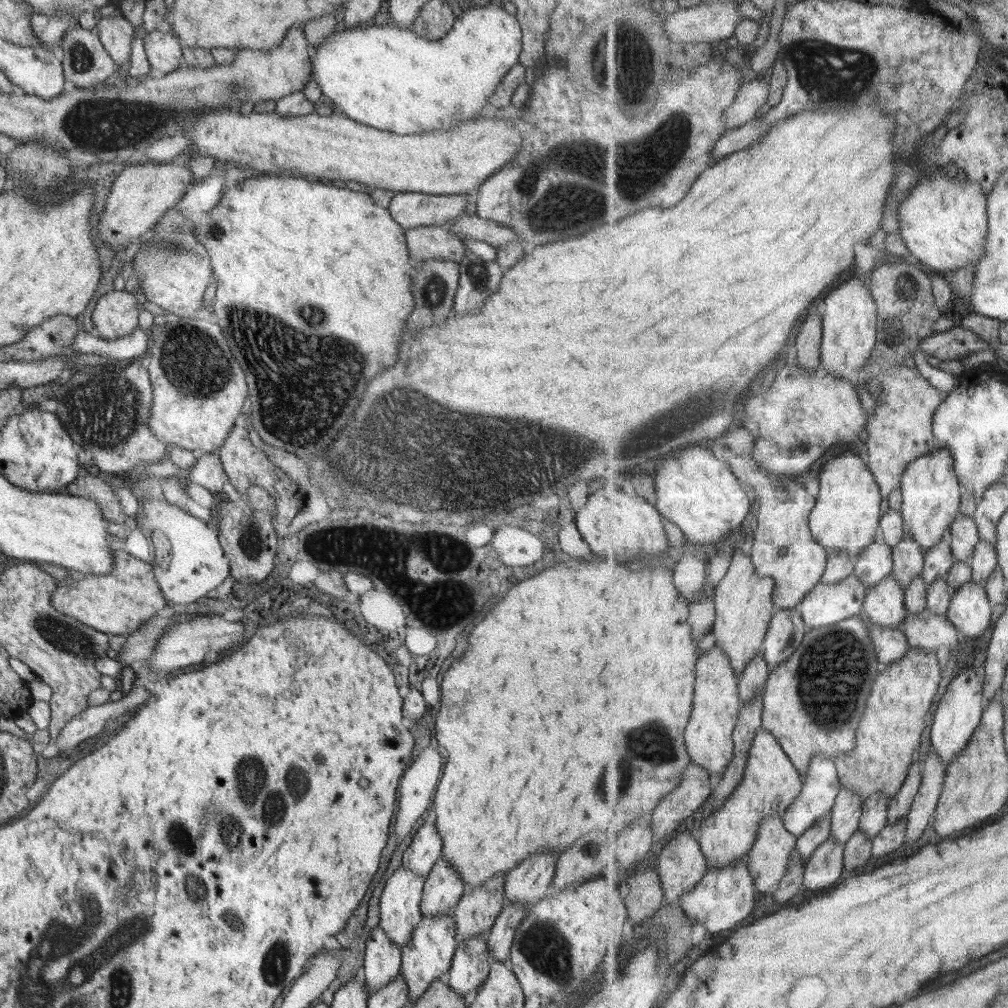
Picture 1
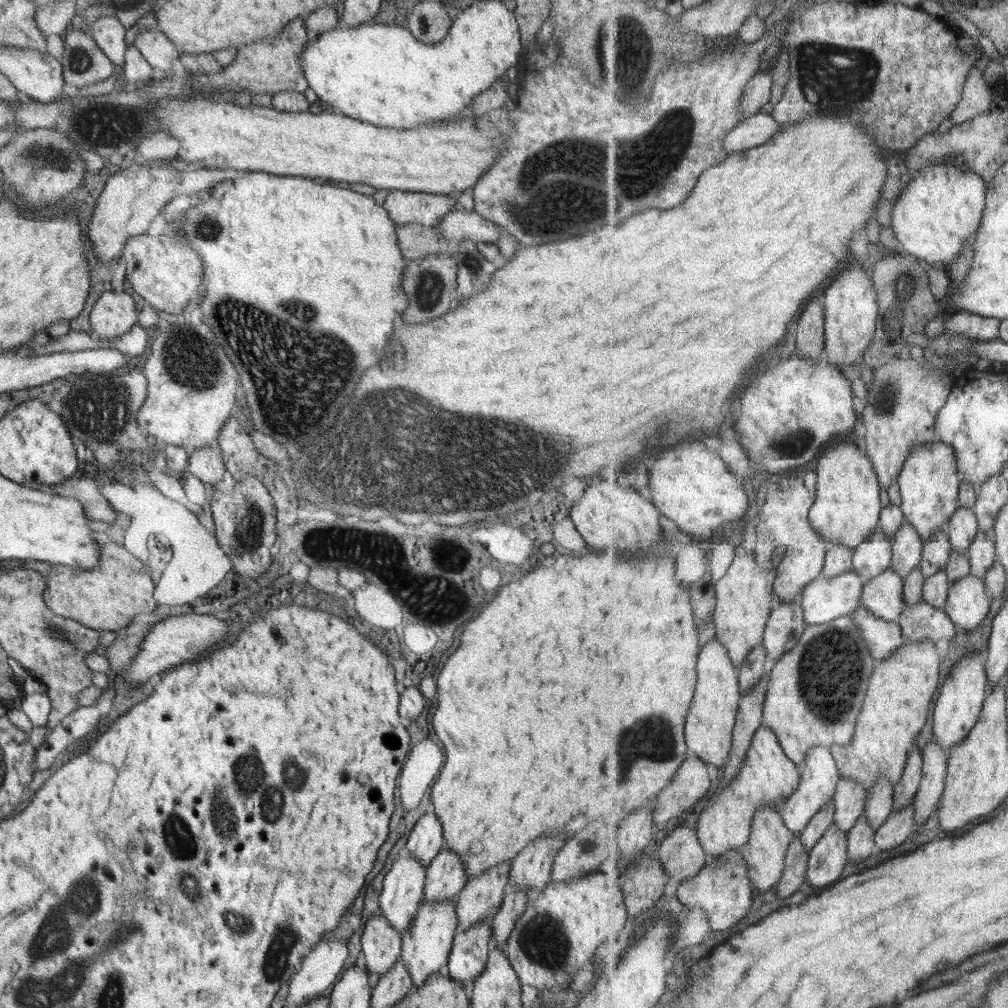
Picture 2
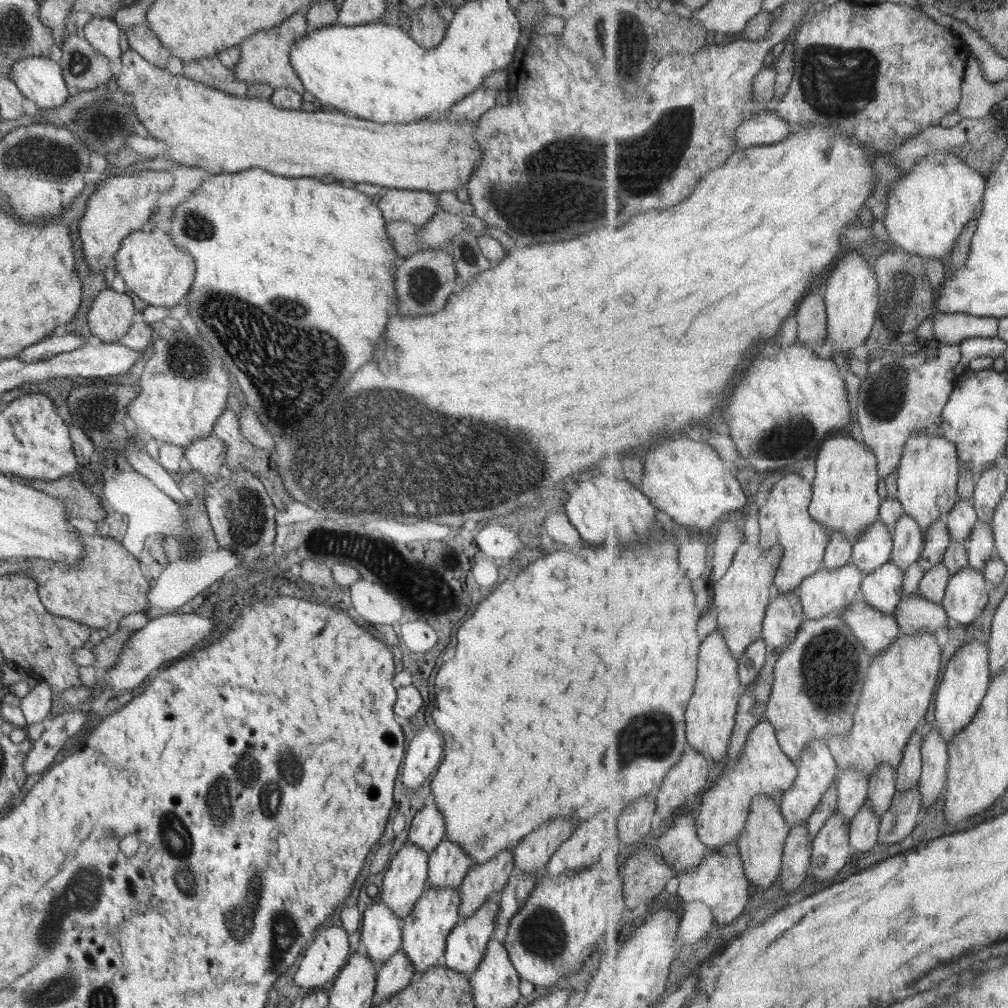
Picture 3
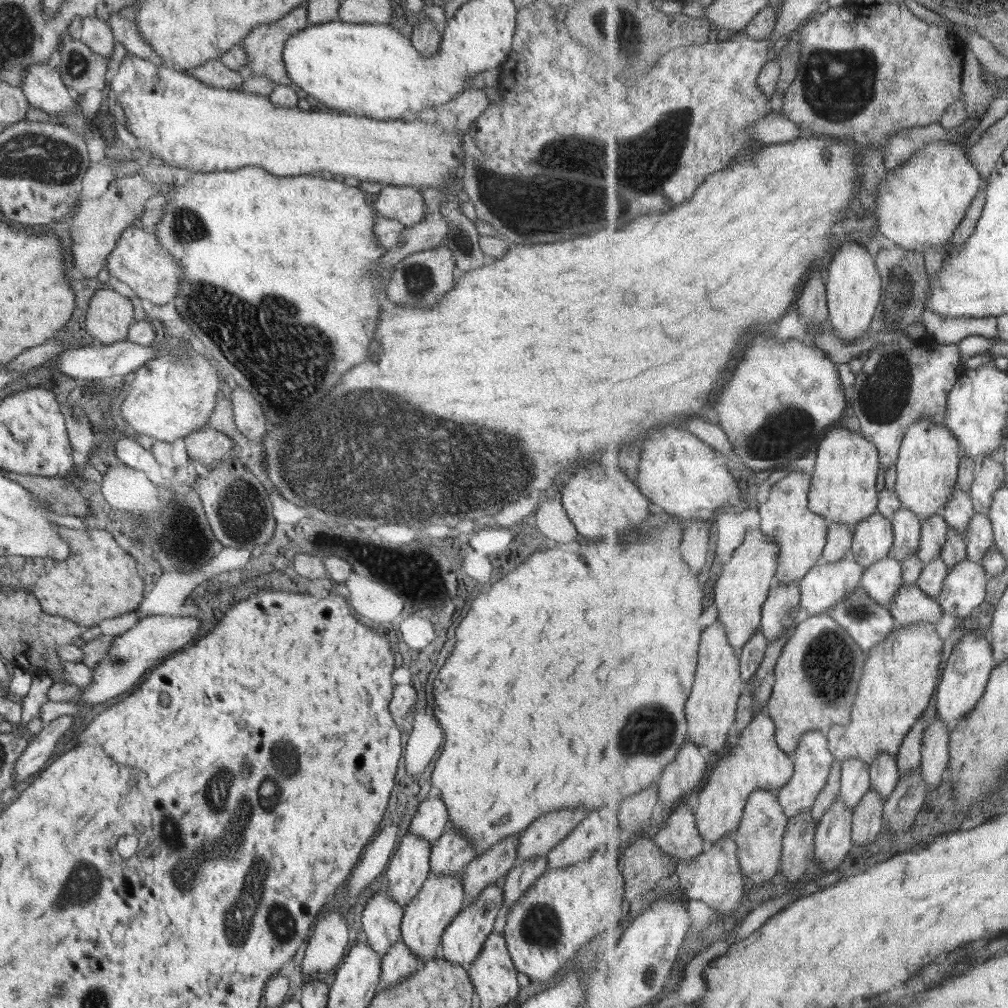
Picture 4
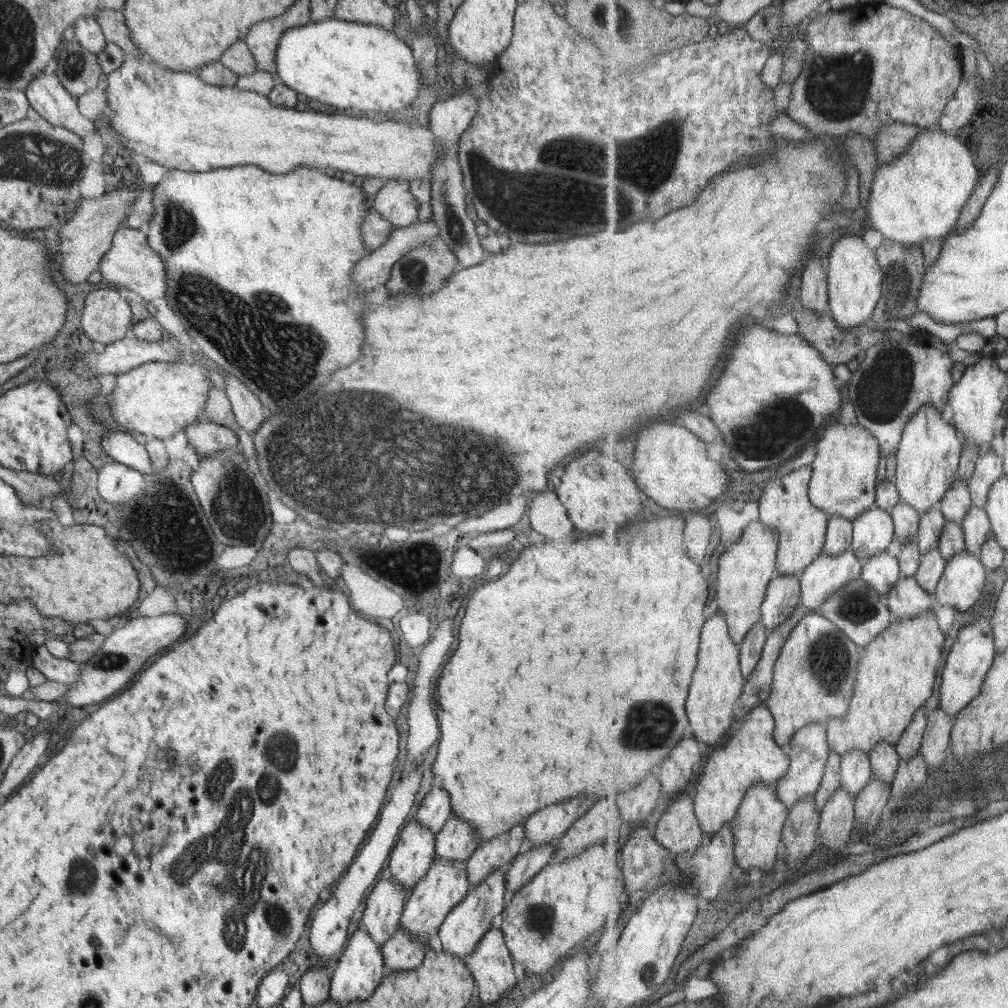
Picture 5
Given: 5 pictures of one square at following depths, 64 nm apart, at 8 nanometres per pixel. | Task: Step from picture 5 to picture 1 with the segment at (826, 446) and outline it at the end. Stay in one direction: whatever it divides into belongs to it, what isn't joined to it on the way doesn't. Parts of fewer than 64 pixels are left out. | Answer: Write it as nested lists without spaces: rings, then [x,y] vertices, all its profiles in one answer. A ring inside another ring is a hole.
[[[857,449],[841,452],[838,456],[828,457],[818,475],[821,491],[816,509],[811,517],[811,527],[820,543],[832,551],[838,549],[852,553],[858,558],[870,545],[876,544],[884,511],[884,495],[876,474]]]

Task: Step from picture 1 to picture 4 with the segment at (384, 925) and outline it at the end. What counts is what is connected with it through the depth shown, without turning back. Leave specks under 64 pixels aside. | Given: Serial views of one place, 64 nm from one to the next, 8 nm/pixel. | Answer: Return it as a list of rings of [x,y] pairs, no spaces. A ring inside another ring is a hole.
[[[408,830],[385,869],[384,885],[396,904],[406,907],[430,872],[430,841]]]

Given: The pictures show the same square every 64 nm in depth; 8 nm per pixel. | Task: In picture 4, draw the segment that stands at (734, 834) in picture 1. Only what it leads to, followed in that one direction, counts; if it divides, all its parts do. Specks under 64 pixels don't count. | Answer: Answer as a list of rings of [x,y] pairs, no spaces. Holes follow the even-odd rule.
[[[758,713],[752,724],[744,730],[743,736],[737,738],[738,746],[736,748],[730,747],[728,751],[719,756],[720,758],[716,763],[716,767],[713,768],[710,780],[699,794],[697,809],[699,827],[710,844],[717,843],[720,839],[732,834],[732,831],[740,829],[752,793],[758,789],[768,789],[777,792],[794,780],[797,771],[795,759],[792,758],[792,755],[787,750],[780,746],[777,739],[778,733],[779,726],[776,719],[769,713]]]

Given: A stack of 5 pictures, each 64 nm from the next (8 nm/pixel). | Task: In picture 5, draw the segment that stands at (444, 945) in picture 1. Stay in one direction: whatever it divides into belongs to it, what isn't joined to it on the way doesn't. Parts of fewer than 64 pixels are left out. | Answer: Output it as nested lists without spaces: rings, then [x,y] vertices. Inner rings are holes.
[[[435,858],[424,877],[420,878],[405,899],[400,926],[415,934],[415,938],[421,936],[426,948],[431,948],[432,937],[440,930],[444,917],[448,916],[452,907],[456,907],[456,904],[468,894],[470,883],[468,883],[466,864],[467,861],[458,861],[458,859],[444,861]]]

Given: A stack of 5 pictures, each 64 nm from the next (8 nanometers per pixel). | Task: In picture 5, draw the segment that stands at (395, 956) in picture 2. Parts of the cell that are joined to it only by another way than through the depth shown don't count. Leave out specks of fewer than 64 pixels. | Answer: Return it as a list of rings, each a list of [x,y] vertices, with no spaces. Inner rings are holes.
[[[384,870],[380,881],[365,901],[362,926],[368,935],[382,948],[400,925],[408,891]]]

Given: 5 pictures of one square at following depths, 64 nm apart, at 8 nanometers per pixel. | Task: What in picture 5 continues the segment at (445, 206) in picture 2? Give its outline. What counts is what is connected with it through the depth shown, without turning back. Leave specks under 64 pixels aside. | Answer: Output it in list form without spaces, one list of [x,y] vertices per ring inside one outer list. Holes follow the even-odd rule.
[[[404,179],[385,180],[384,186],[369,199],[368,205],[397,228],[416,222],[420,210],[420,204]]]

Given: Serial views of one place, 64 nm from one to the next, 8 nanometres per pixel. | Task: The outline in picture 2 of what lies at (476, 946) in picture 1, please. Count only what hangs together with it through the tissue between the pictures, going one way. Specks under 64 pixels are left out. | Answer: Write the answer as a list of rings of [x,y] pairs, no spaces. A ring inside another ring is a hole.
[[[482,919],[468,929],[457,929],[448,956],[449,976],[454,981],[470,984],[484,971],[491,949],[490,920]]]

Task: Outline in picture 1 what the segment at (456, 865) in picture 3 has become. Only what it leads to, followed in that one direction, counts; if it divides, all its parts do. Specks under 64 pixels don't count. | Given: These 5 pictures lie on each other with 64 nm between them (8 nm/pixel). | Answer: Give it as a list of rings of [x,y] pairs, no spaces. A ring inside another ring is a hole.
[[[440,857],[423,884],[420,912],[422,915],[453,914],[454,907],[466,892],[460,873]]]

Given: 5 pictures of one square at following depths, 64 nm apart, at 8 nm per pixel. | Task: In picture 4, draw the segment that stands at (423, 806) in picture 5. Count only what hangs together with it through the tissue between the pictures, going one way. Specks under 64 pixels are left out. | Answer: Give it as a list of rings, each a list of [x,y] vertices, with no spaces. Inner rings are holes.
[[[442,797],[425,798],[411,820],[409,830],[434,844],[448,826],[448,809]]]

